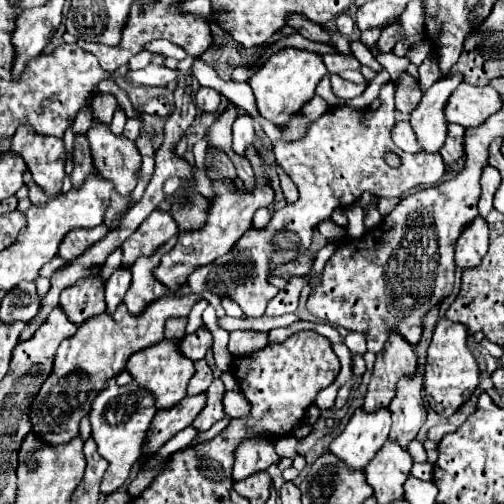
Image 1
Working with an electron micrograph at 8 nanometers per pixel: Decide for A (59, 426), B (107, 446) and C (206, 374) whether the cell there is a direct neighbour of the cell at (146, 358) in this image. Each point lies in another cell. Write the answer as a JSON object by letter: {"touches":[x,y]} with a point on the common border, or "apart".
{"A":{"touches":[141,350]},"B":{"touches":[146,391]},"C":{"touches":[191,378]}}

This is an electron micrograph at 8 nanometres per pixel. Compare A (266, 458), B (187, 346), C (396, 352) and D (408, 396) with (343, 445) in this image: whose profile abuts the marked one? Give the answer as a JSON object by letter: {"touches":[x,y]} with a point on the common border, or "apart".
{"A":"apart","B":"apart","C":{"touches":[375,410]},"D":{"touches":[391,422]}}

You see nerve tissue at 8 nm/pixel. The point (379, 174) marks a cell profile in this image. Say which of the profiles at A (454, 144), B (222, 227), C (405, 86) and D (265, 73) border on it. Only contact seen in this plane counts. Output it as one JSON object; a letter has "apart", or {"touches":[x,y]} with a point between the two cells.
{"A":{"touches":[442,158]},"B":{"touches":[196,269]},"C":{"touches":[393,99]},"D":{"touches":[258,110]}}

